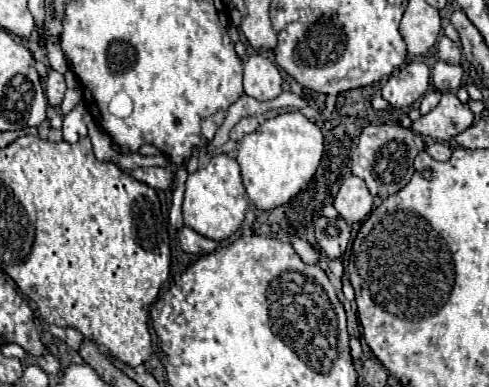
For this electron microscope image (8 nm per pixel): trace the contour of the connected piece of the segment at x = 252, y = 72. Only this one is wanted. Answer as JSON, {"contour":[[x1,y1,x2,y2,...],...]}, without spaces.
{"contour":[[253,54,243,64,243,88,245,94,267,102,281,94,281,74,275,68,275,64,269,58,263,58,259,54]]}

